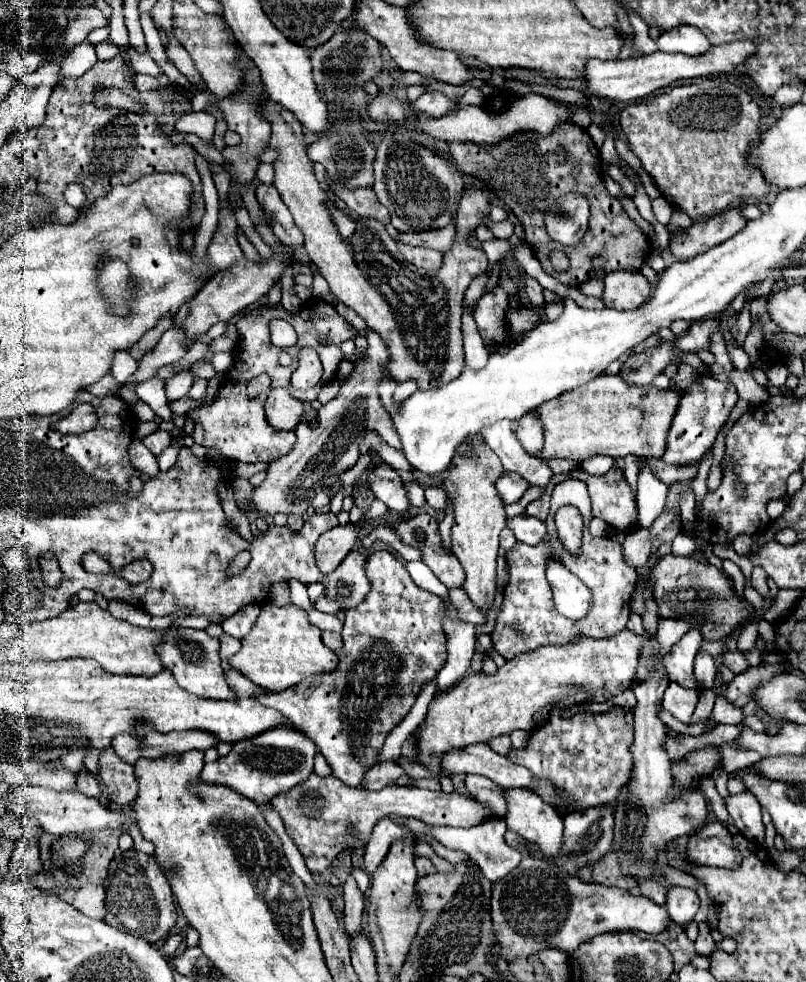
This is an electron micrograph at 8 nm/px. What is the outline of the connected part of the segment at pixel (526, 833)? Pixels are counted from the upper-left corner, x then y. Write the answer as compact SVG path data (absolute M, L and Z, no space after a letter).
M507 788L505 790L505 800L507 800L507 816L505 816L507 828L521 834L527 842L537 844L543 850L545 856L549 856L549 858L559 856L561 836L563 836L561 814L553 806L545 804L535 792L525 790L525 788Z

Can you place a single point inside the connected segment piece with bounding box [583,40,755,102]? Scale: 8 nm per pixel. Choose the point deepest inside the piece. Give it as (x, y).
(623, 80)

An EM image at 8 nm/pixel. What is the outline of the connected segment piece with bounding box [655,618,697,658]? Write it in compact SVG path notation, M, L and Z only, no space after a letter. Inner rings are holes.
M663 618L663 620L659 622L659 632L657 632L657 636L655 636L655 640L661 644L661 650L657 652L657 658L663 658L663 656L669 652L669 648L671 648L675 642L679 642L679 638L681 638L687 630L691 630L691 628L697 628L697 626L687 624L687 622L677 622L677 620L667 620L667 618Z

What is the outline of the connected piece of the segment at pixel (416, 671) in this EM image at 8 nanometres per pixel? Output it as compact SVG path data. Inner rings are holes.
M385 550L369 554L367 578L371 582L367 600L351 610L345 610L345 626L341 632L343 648L337 656L337 668L329 674L305 678L305 682L299 682L295 688L269 696L259 696L259 702L263 702L263 706L279 710L293 722L295 728L303 730L303 734L307 734L319 746L319 752L333 768L333 776L353 788L359 788L363 774L375 764L387 734L411 710L421 686L437 674L447 658L445 634L441 628L441 618L445 614L443 602L435 594L429 594L415 586L405 566Z

